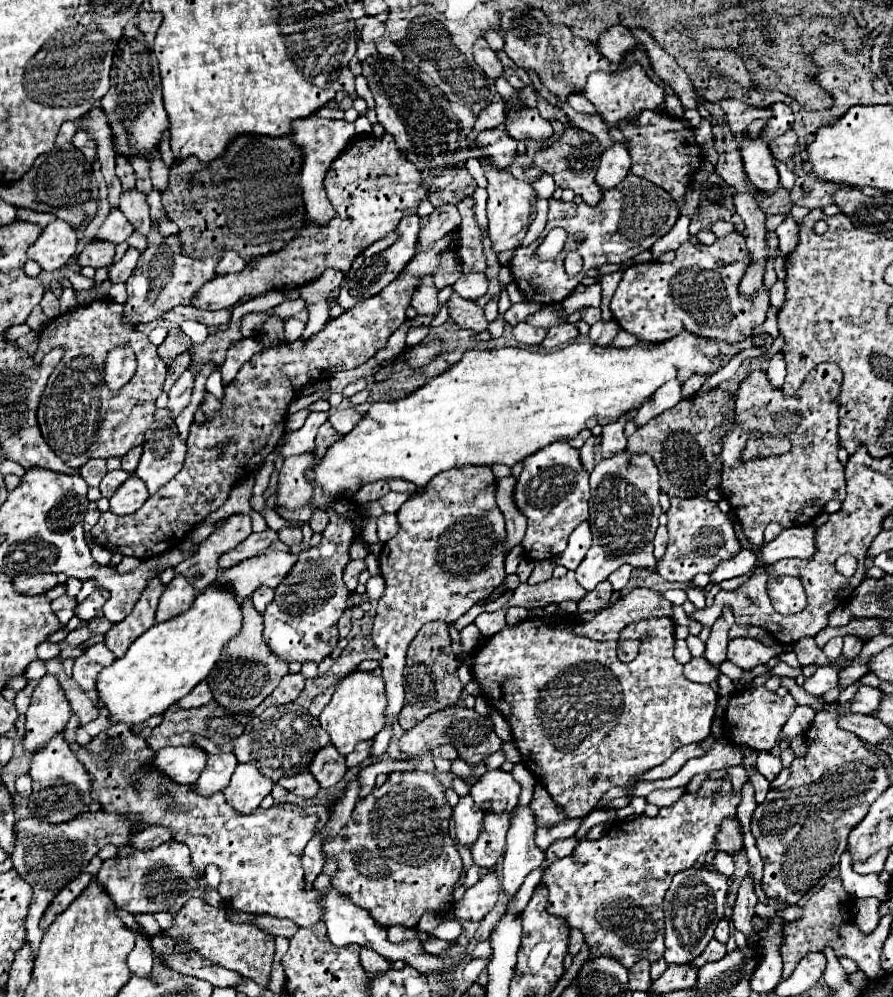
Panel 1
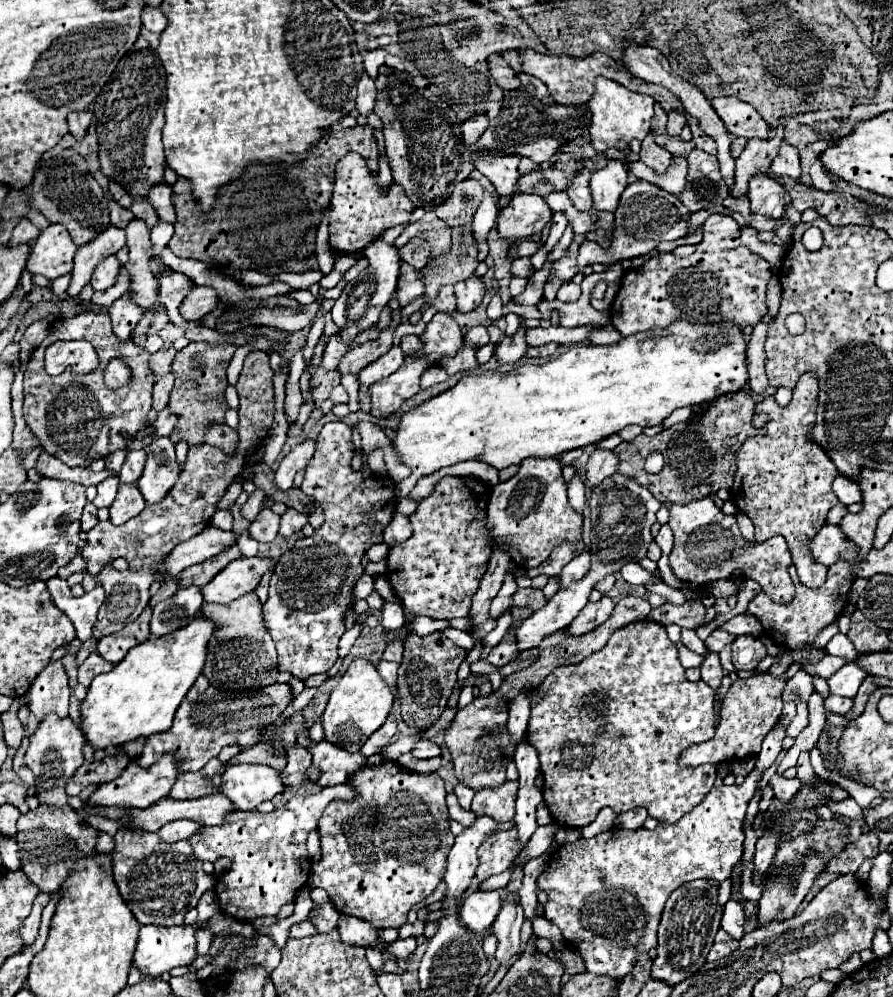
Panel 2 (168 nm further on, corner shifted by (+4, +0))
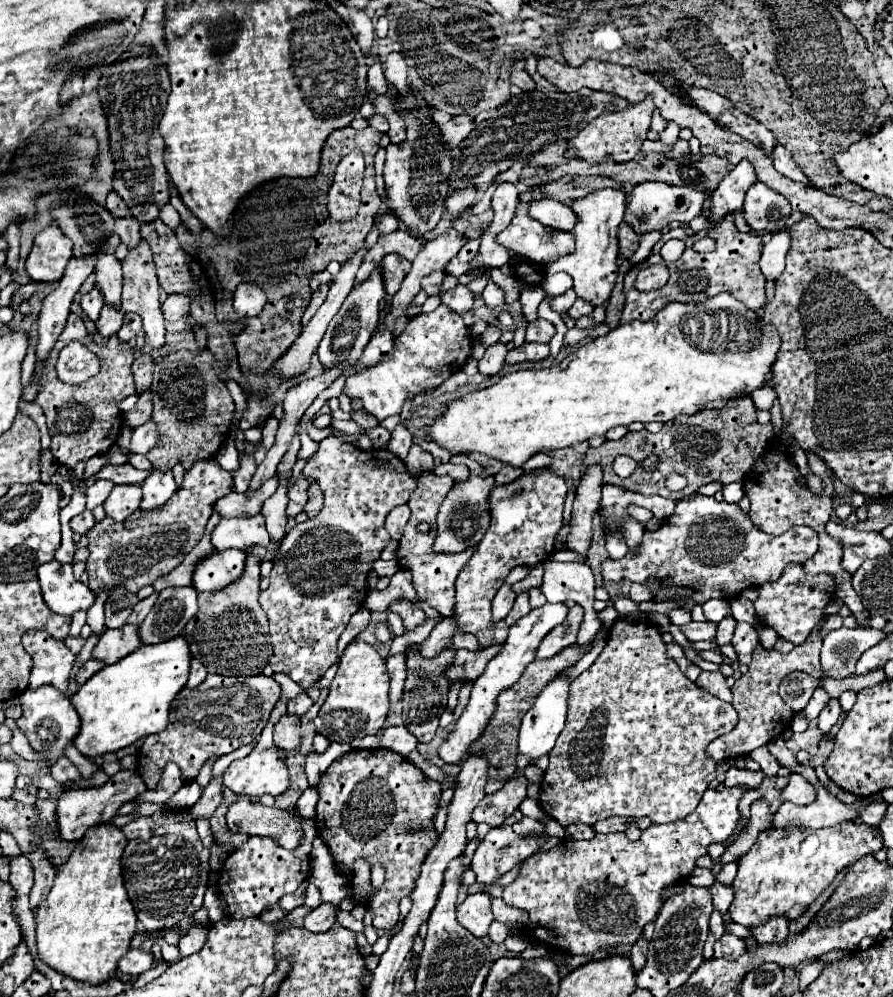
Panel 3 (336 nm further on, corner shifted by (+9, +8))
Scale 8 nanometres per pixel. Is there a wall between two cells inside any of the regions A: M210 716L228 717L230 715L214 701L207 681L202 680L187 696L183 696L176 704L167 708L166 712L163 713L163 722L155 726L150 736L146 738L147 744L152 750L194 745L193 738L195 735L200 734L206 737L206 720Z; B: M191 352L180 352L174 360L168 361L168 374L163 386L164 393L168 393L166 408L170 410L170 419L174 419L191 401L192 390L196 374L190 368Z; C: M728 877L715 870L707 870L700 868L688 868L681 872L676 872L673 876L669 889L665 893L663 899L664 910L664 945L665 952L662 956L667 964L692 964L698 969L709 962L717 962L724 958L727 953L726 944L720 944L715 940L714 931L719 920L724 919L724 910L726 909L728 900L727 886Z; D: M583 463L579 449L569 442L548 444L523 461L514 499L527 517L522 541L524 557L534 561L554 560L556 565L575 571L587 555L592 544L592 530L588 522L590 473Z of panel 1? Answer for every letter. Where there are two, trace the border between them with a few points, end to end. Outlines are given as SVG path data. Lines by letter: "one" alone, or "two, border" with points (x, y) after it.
A: two, border (213, 701), (211, 700), (205, 705), (189, 708), (183, 708), (175, 704)
B: two, border (189, 368), (173, 382), (168, 392)
C: two, border (713, 936), (702, 951), (691, 961), (692, 963)
D: two, border (587, 521), (581, 521), (570, 532), (564, 549), (554, 559)

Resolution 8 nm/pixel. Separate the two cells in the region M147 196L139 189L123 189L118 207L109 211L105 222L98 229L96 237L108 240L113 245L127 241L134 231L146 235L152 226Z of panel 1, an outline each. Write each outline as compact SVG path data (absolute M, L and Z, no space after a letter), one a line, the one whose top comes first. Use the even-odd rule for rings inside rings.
M123 189L120 194L118 208L127 216L127 220L134 226L134 231L146 235L152 226L150 206L147 196L139 189Z
M118 207L109 211L105 222L98 229L96 237L99 240L108 240L113 245L127 241L130 234L134 232L134 226L127 220L127 216Z

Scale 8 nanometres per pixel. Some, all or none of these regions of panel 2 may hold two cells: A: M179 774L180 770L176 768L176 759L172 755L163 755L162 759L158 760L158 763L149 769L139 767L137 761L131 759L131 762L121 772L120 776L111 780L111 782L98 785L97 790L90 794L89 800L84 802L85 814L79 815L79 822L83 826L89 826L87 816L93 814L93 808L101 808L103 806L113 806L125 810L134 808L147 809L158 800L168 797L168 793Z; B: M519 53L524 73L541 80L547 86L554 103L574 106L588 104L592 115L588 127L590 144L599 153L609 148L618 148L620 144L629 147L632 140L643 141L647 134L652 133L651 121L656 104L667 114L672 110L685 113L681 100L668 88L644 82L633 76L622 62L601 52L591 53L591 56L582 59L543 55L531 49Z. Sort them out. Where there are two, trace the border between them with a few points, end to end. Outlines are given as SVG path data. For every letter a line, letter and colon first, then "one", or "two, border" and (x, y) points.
A: one
B: two, border (588, 103), (593, 95), (594, 82), (599, 76), (647, 94), (657, 103)

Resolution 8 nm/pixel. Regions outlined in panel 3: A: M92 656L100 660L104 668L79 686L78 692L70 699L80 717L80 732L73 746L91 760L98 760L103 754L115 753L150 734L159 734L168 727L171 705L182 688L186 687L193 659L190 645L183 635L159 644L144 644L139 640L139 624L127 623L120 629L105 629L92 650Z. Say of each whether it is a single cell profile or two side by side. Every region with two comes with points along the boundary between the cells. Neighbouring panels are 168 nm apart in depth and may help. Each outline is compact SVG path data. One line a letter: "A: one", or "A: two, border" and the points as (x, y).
A: two, border (143, 643), (116, 662), (105, 665)

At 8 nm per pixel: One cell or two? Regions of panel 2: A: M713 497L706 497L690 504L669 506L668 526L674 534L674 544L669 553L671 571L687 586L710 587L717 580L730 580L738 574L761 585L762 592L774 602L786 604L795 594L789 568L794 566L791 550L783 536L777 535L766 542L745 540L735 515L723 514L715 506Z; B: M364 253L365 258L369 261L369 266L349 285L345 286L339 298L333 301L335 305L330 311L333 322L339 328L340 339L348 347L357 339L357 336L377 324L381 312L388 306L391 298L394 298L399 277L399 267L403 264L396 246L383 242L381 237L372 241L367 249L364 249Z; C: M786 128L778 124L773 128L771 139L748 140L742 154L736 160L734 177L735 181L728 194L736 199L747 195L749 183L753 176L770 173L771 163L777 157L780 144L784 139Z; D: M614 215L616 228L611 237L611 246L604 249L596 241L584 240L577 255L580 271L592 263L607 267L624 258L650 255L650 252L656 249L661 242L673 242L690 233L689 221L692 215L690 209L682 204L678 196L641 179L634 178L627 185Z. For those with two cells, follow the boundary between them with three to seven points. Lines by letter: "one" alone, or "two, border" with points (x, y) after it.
A: one
B: one
C: one
D: one

